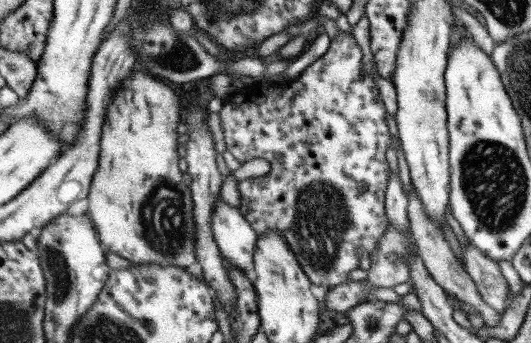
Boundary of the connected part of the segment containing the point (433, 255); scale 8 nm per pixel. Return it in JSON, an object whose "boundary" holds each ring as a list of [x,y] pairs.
{"boundary":[[[412,185],[410,193],[408,193],[408,201],[407,216],[411,223],[412,239],[416,241],[418,255],[422,258],[429,275],[433,277],[437,285],[442,287],[442,290],[454,294],[458,300],[462,300],[462,302],[466,302],[466,304],[477,308],[478,312],[480,312],[480,317],[484,320],[485,326],[488,324],[488,327],[497,327],[503,317],[481,299],[481,295],[478,294],[478,289],[474,281],[465,271],[463,263],[454,255],[454,251],[450,249],[450,245],[448,245],[448,241],[445,239],[444,231],[426,215],[424,205],[422,205],[422,201],[416,195],[414,185]]]}

